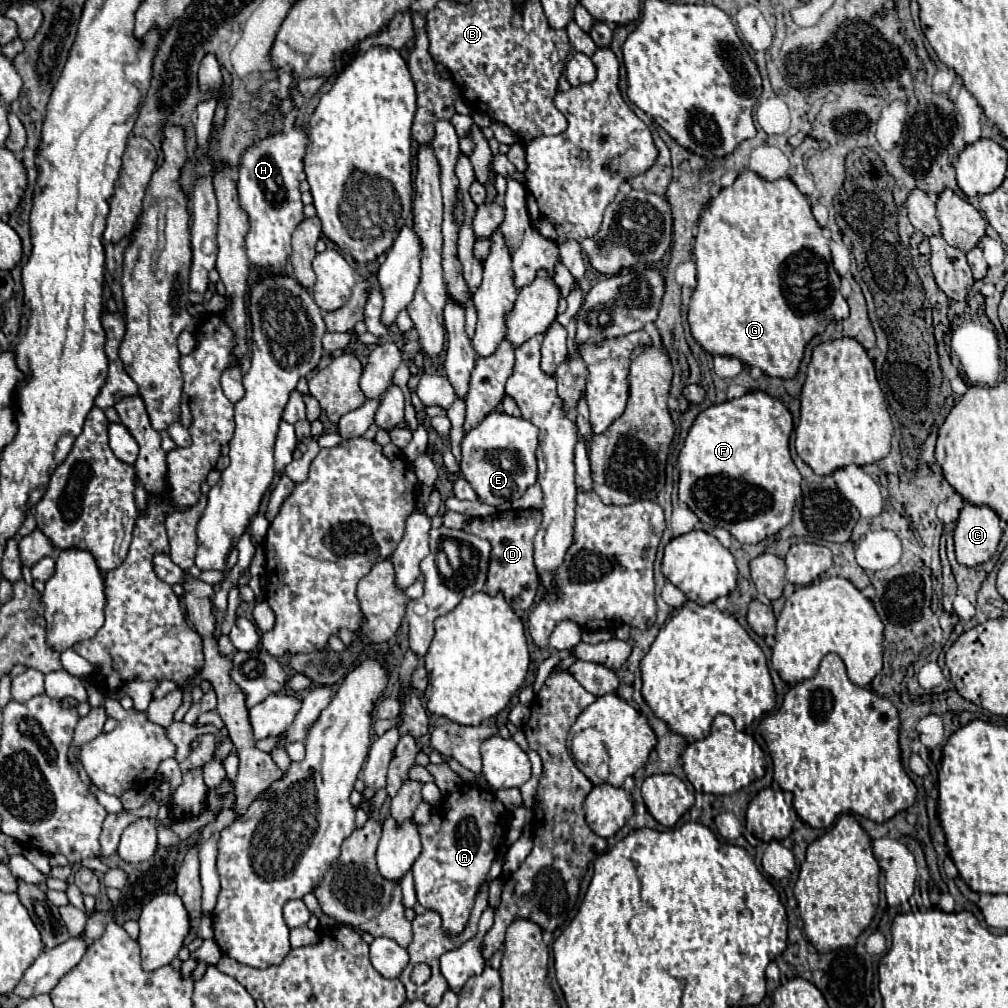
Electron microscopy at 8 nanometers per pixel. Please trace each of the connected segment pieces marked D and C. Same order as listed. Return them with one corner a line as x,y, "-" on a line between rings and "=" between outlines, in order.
503,510
483,518
471,518
463,532
475,534
491,542
491,564
487,572
487,592
503,592
513,610
529,610
533,606
539,576
533,566
533,536
541,524
541,510
=
965,502
953,532
957,562
963,566
977,566
987,562
1001,540
1003,524
995,510

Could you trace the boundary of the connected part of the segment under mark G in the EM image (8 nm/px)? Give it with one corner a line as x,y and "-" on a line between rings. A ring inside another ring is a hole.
743,170
737,176
737,180
733,182
733,186
721,188
719,194
711,200
711,204
703,210
703,214
699,218
699,228
697,228
697,236
695,236
695,264
697,264
697,286
693,290
691,304
689,304
689,324
691,324
691,332
693,332
695,340
711,354
737,356
743,364
757,366
769,376
793,378
799,370
799,364
801,364
801,358
805,352
805,344
817,332
823,332
831,320
841,320
841,318
849,316
847,302
839,290
839,274
835,272
833,262
831,262
829,240
823,236
823,228
817,224
817,220
811,214
809,198
805,194
801,194
799,188
795,186
795,182
787,176
779,178
775,182
769,182
751,170

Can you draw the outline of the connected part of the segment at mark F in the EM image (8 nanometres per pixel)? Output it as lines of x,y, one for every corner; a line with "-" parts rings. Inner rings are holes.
753,390
741,398
725,400
699,412
685,444
679,452
679,500
685,502
709,528
721,526
741,544
757,544
793,518
795,498
801,494
801,474
789,454
789,436
793,430
791,412
771,394

